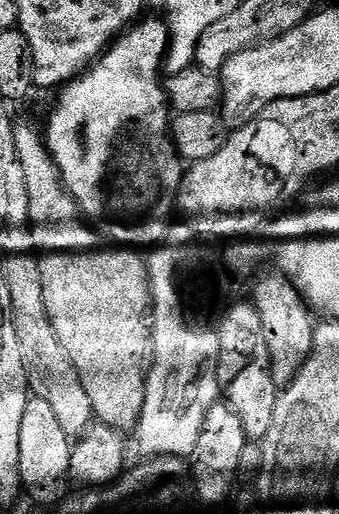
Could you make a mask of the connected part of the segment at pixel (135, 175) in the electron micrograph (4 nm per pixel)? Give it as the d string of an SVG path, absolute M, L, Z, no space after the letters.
M161 19L145 20L126 29L84 73L56 94L57 106L49 117L49 130L46 128L43 133L53 162L61 172L61 181L76 199L86 222L92 223L102 238L110 237L110 242L121 247L157 247L166 240L171 228L169 216L175 213L177 190L186 171L173 146L171 106L163 84L169 27Z

